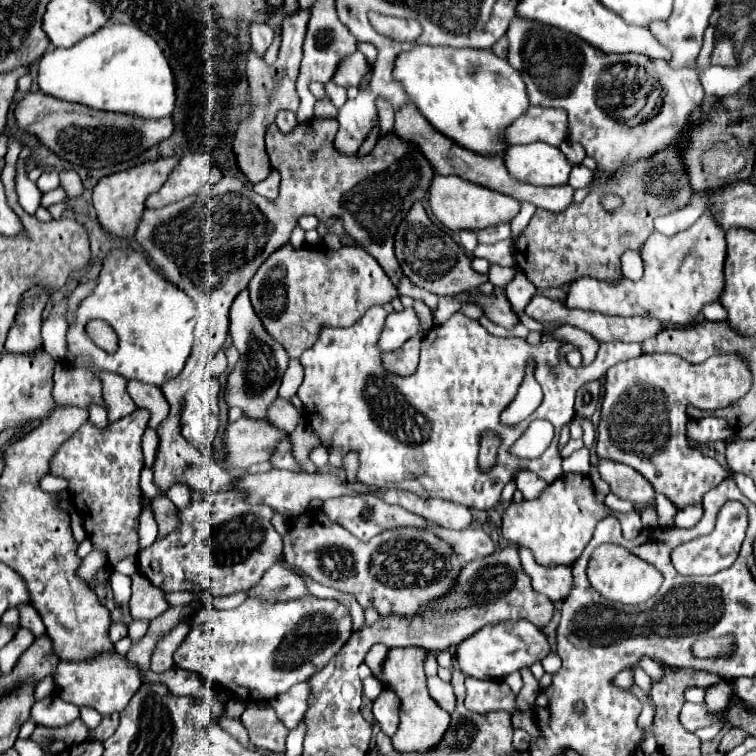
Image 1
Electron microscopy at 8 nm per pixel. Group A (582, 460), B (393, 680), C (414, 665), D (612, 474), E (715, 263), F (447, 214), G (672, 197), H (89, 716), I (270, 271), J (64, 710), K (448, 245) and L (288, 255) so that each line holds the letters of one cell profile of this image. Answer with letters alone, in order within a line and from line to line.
A
B C
D
E
F
G
H
I L
J
K

